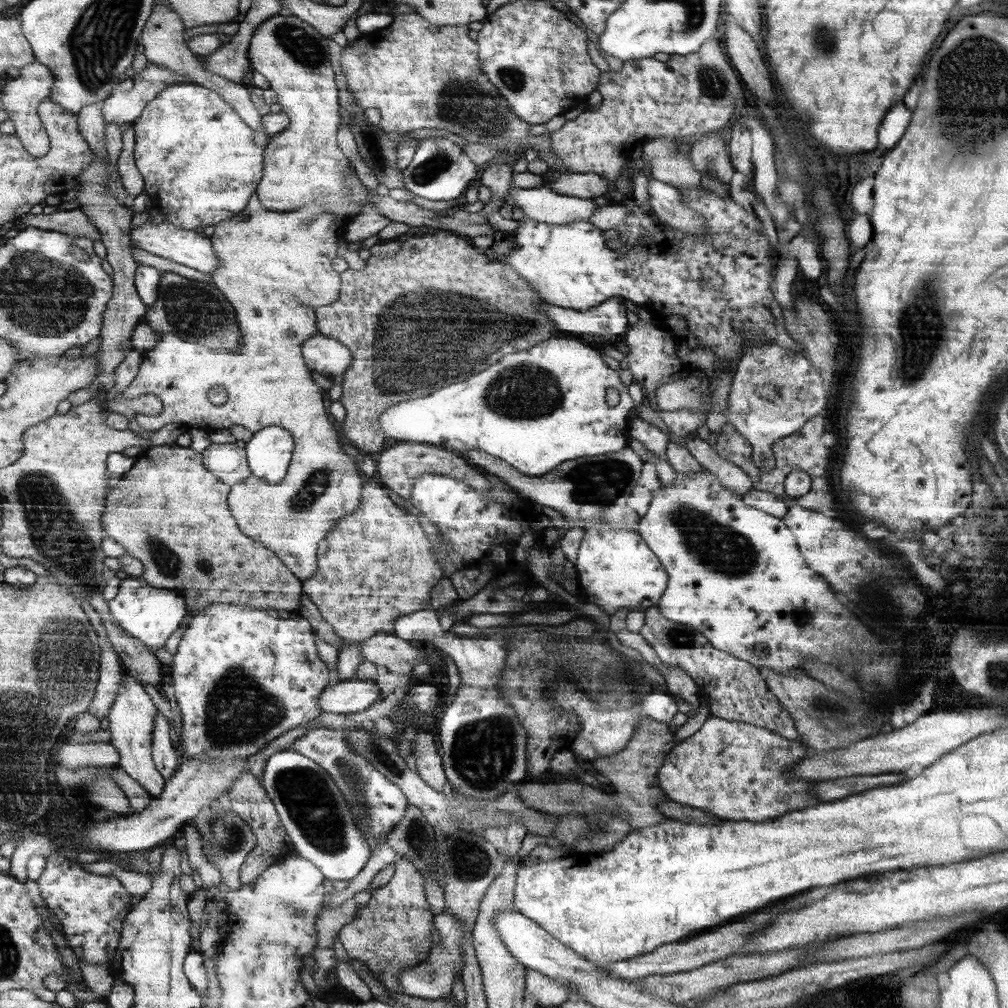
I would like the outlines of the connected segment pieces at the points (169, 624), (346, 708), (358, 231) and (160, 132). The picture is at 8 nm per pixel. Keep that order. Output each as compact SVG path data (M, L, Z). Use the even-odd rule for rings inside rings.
M127 578L121 580L121 590L115 600L109 602L113 620L119 624L121 630L127 630L129 636L143 640L143 644L157 652L159 648L167 648L167 642L175 632L183 628L183 620L187 616L187 600L179 590L167 590L167 588L153 588L143 578Z
M343 680L333 682L319 698L319 706L325 712L333 714L353 714L369 710L375 702L381 700L381 690L375 682L361 682L361 680Z
M369 194L369 200L367 200L367 206L365 210L355 218L351 220L347 226L345 226L345 238L355 244L355 242L363 242L371 236L377 236L385 226L391 226L393 220L387 218L381 210L377 210L373 204L371 204L371 198L373 194Z
M177 84L165 88L143 112L135 126L135 158L141 174L145 176L145 192L165 214L165 222L181 226L183 230L197 230L217 226L225 220L241 216L265 176L265 144L259 134L243 120L243 116L225 102L215 90L197 84Z

